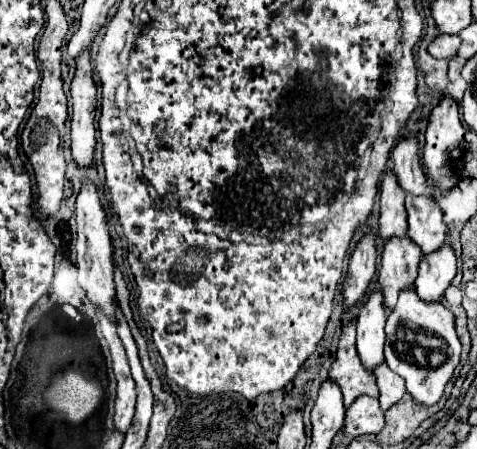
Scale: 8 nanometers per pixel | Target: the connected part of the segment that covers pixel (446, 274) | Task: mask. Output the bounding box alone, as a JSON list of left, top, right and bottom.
[415,246,457,304]

